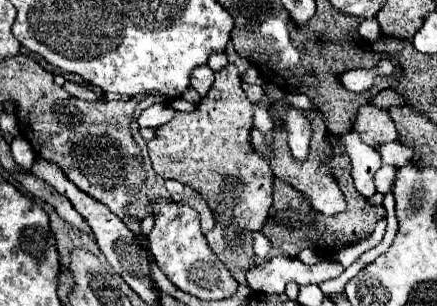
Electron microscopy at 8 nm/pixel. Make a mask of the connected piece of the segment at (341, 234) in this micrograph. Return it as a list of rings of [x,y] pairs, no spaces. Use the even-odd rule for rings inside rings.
[[[330,136],[332,142],[332,154],[334,154],[334,176],[338,176],[338,184],[344,192],[346,202],[346,210],[336,214],[336,216],[324,216],[318,214],[310,208],[310,204],[306,202],[306,198],[302,198],[302,194],[298,194],[296,190],[292,190],[288,184],[284,184],[280,178],[274,178],[274,194],[272,194],[272,206],[266,218],[266,224],[262,228],[262,234],[272,242],[272,246],[276,246],[284,256],[296,258],[300,254],[300,250],[304,248],[314,248],[318,254],[324,254],[324,258],[330,258],[330,252],[338,252],[342,246],[354,244],[360,238],[366,238],[372,234],[376,222],[380,216],[386,214],[384,206],[372,206],[362,194],[358,194],[352,176],[350,176],[350,158],[348,154],[342,150],[342,142],[334,136]]]

